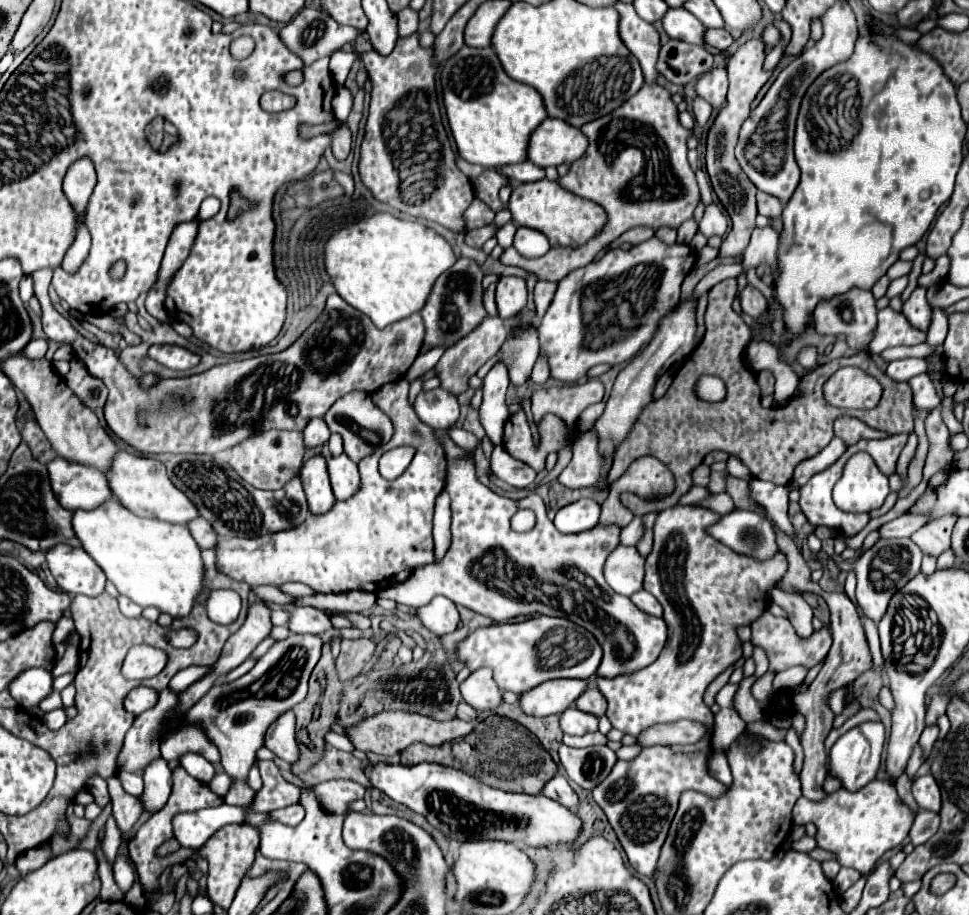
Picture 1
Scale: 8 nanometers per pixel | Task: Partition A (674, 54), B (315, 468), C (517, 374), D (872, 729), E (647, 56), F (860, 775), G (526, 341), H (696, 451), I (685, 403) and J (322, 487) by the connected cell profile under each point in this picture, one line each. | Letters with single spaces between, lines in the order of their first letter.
A
B J
C G
D F
E
H I

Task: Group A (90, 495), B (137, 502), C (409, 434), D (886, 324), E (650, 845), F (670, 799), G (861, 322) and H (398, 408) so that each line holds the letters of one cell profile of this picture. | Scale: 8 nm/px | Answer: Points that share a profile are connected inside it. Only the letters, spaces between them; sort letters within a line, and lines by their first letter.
A
B
C H
D
E F
G

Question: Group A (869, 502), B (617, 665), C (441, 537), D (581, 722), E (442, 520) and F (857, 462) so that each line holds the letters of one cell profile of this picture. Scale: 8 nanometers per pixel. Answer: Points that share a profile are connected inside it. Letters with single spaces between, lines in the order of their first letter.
A F
B
C E
D

